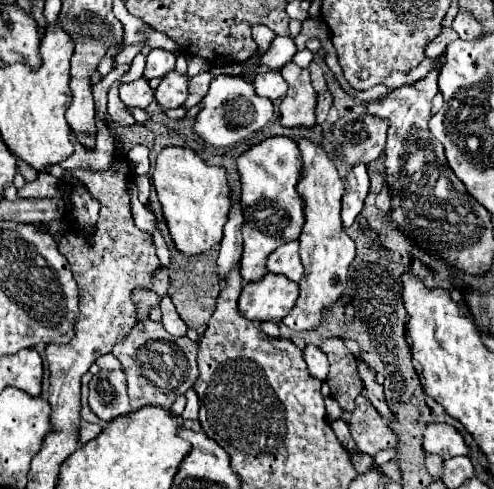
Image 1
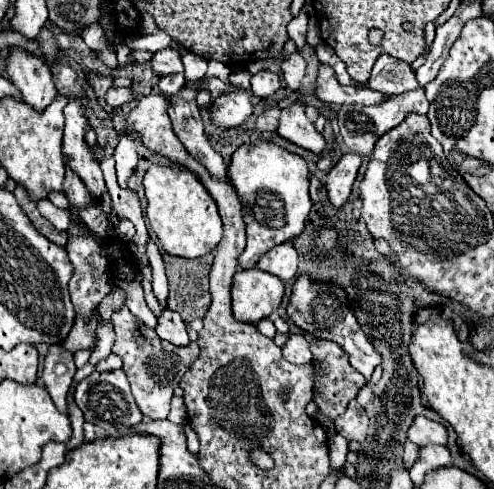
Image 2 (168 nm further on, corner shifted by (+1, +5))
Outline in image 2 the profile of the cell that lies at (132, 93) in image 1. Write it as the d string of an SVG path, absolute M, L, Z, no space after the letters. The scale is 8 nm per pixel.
M111 87L107 91L107 105L111 107L119 107L119 105L125 105L129 103L131 99L135 99L135 89L133 87Z

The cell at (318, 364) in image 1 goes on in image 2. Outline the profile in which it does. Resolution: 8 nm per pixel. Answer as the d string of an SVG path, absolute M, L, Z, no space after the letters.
M291 335L289 343L283 345L283 357L289 363L297 363L297 365L305 365L313 361L313 353L309 349L309 341L303 335Z

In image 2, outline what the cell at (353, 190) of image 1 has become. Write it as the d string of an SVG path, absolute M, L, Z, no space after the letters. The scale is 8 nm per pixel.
M345 153L327 175L325 187L329 191L329 201L335 205L335 209L341 209L347 203L359 167L361 167L361 157L357 153Z

